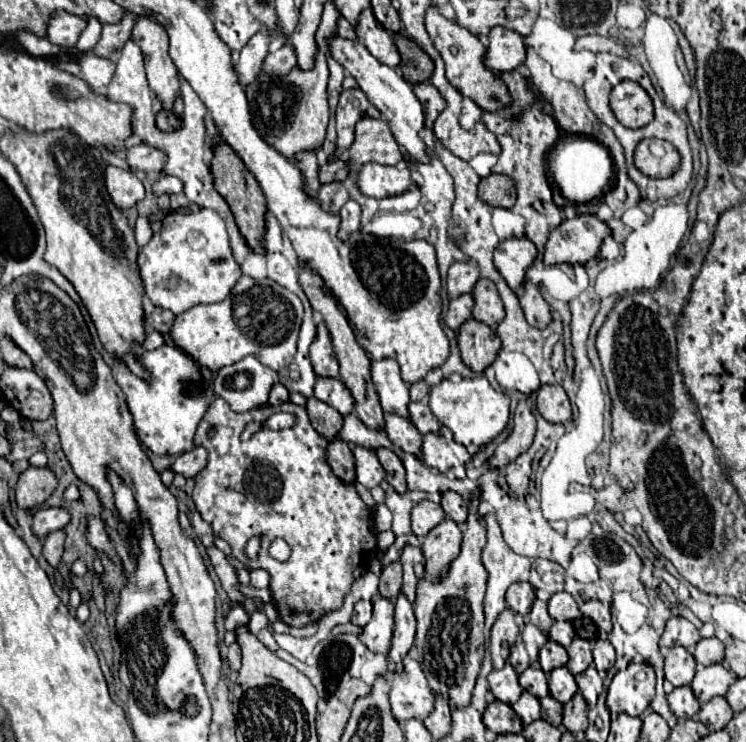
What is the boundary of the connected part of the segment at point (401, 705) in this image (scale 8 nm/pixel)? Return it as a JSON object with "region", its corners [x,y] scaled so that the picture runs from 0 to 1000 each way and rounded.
{"region":[[[544,885],[542,904],[523,910],[523,923],[525,964],[534,974],[542,974],[547,969],[568,972],[568,966],[579,961],[582,934],[576,931],[560,891]]]}

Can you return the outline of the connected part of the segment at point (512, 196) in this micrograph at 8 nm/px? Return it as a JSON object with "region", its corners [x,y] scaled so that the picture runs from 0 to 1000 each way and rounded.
{"region":[[[654,236],[643,244],[641,260],[646,271],[657,274],[660,279],[676,279],[684,282],[692,274],[692,260],[689,260],[689,244],[681,236]]]}

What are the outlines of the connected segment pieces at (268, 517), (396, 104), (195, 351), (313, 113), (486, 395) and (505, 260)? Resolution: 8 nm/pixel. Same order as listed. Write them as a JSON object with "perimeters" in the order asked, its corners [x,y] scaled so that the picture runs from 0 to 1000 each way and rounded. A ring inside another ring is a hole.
{"perimeters":[[[[295,535],[279,546],[279,554],[273,557],[260,597],[279,605],[279,627],[263,640],[263,656],[257,664],[260,681],[268,689],[271,699],[284,708],[292,724],[308,732],[311,745],[319,756],[324,756],[335,770],[343,764],[357,767],[362,778],[362,796],[370,813],[370,821],[375,826],[375,834],[386,842],[413,842],[418,837],[426,837],[432,829],[450,823],[458,818],[458,810],[464,799],[469,796],[475,786],[475,770],[491,770],[493,759],[504,751],[504,710],[499,702],[496,686],[488,681],[483,667],[477,664],[475,654],[458,651],[442,632],[437,621],[437,602],[440,594],[429,589],[405,546],[394,546],[391,540],[383,540],[378,546],[354,546],[335,551],[332,557],[314,557],[306,543]],[[370,554],[389,554],[399,562],[397,573],[391,578],[365,581],[357,575],[357,565]],[[332,570],[349,570],[349,581],[343,581],[335,592],[324,592],[324,584]],[[287,575],[287,589],[279,589],[279,578]],[[351,721],[351,735],[346,743],[343,756],[335,753],[327,740],[330,732]],[[367,726],[381,726],[391,737],[391,748],[383,759],[370,756],[362,751],[359,737]]],[[[448,47],[442,55],[442,71],[480,109],[483,120],[491,125],[491,131],[499,136],[499,142],[507,144],[512,158],[517,158],[531,193],[539,195],[539,201],[552,214],[558,214],[563,220],[574,220],[576,217],[574,195],[563,185],[563,177],[571,174],[568,171],[568,142],[563,142],[560,131],[555,128],[552,117],[542,109],[542,104],[536,104],[534,96],[528,96],[517,88],[509,88],[509,82],[504,82],[504,77],[499,77],[499,71],[493,71],[493,66],[488,66],[488,61],[483,55],[466,55],[466,53]]],[[[324,371],[300,406],[263,411],[241,422],[228,451],[247,476],[282,500],[295,500],[298,495],[311,492],[330,478],[340,478],[351,492],[378,503],[397,478],[405,427],[405,406],[391,392],[367,379],[349,381],[332,371]]],[[[437,1],[434,7],[434,18],[432,18],[432,28],[429,36],[424,42],[424,61],[426,61],[426,71],[424,71],[424,88],[418,93],[413,93],[413,98],[408,98],[405,93],[391,93],[391,98],[381,101],[381,104],[359,104],[359,98],[349,98],[349,104],[343,104],[343,109],[338,115],[332,115],[330,120],[330,131],[332,131],[332,142],[338,147],[338,168],[343,168],[343,177],[349,179],[349,185],[354,185],[354,190],[359,190],[359,195],[365,195],[375,209],[386,212],[389,220],[397,222],[397,217],[391,217],[391,212],[397,212],[397,206],[402,206],[402,201],[429,201],[437,185],[437,171],[440,171],[440,136],[437,136],[437,112],[440,112],[440,50],[445,50],[445,44],[450,44],[450,34],[456,26],[456,15],[450,12],[450,7],[445,7],[445,1]]],[[[651,508],[619,511],[614,516],[595,511],[592,516],[576,524],[574,546],[579,557],[587,562],[587,567],[603,575],[609,592],[619,597],[633,613],[641,611],[643,602],[662,594],[684,565],[684,535],[676,527],[665,527],[660,519],[654,519]]],[[[708,319],[676,322],[662,338],[662,357],[678,376],[686,392],[697,392],[705,379],[705,365],[718,352],[718,330]]]]}

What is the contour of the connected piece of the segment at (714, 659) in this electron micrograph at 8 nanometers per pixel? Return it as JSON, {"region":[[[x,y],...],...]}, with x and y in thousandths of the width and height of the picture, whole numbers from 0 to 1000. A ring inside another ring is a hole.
{"region":[[[938,861],[930,875],[930,888],[936,896],[957,896],[971,888],[971,869],[965,861]]]}

